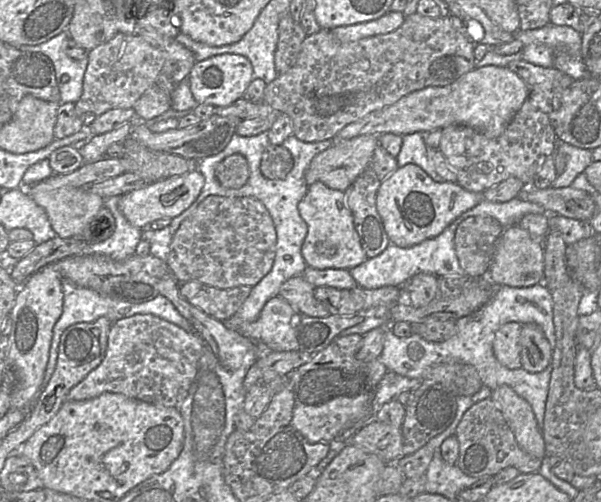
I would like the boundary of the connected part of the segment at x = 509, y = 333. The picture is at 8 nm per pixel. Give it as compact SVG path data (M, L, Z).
M508 322L495 333L493 353L497 360L509 369L522 367L519 344L521 330L521 323Z

